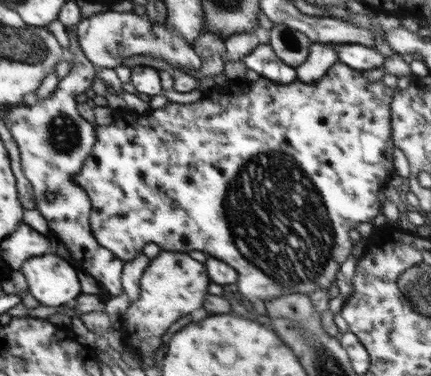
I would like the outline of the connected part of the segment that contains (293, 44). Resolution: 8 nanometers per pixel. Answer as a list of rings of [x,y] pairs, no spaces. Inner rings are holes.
[[[278,22],[266,33],[265,40],[272,46],[275,54],[292,67],[306,61],[310,44],[313,42],[301,31],[293,30]]]

